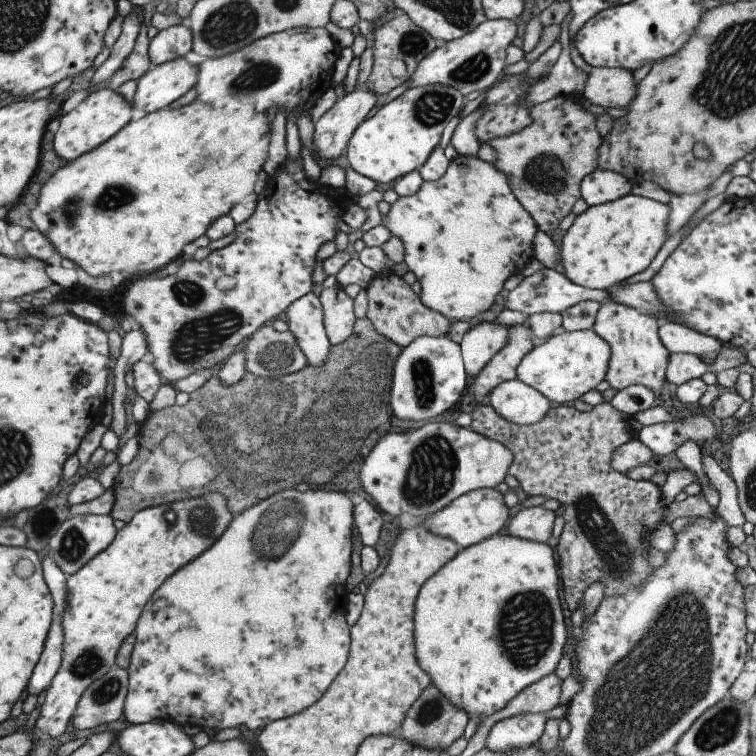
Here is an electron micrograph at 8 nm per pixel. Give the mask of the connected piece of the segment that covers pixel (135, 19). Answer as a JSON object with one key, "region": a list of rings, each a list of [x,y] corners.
{"region":[[[134,7],[132,14],[122,20],[119,37],[110,49],[109,58],[91,76],[89,82],[91,87],[110,80],[114,76],[114,73],[123,65],[127,56],[133,51],[141,22],[143,20],[140,8]]]}

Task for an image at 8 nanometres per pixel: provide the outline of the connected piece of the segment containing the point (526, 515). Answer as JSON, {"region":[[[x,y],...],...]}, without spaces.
{"region":[[[540,506],[522,508],[509,520],[507,535],[517,539],[545,543],[551,536],[554,518],[553,512]]]}

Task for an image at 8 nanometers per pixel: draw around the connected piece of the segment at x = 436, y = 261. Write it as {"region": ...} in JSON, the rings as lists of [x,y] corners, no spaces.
{"region":[[[457,156],[449,161],[446,174],[434,182],[423,181],[411,196],[398,197],[387,215],[380,219],[382,226],[403,244],[404,262],[420,285],[419,301],[447,320],[468,322],[485,312],[505,280],[533,260],[532,241],[538,230],[534,221],[513,197],[506,177],[477,156]]]}

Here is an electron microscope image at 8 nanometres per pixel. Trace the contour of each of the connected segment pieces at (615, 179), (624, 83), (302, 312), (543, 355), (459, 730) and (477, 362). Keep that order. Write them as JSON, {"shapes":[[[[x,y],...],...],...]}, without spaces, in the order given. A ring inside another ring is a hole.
{"shapes":[[[[595,169],[582,179],[579,193],[587,207],[593,207],[629,195],[631,188],[632,184],[621,174]]],[[[592,67],[586,74],[581,98],[601,108],[623,109],[635,95],[631,71],[621,68]]],[[[311,292],[301,296],[282,314],[288,332],[295,338],[297,347],[304,354],[306,362],[319,367],[326,360],[330,343],[322,324],[322,307],[317,296]]],[[[591,329],[581,331],[558,331],[543,342],[536,342],[534,348],[528,351],[516,367],[516,380],[539,392],[547,401],[555,404],[571,404],[583,394],[595,389],[599,382],[605,379],[610,358],[607,342],[595,335]]],[[[428,685],[406,713],[405,718],[398,727],[396,735],[412,746],[422,747],[426,750],[443,751],[452,742],[463,735],[468,717],[458,709],[455,709],[441,694],[432,686]]],[[[484,322],[473,326],[463,336],[460,347],[463,369],[467,375],[477,377],[487,362],[506,342],[507,327]]]]}

